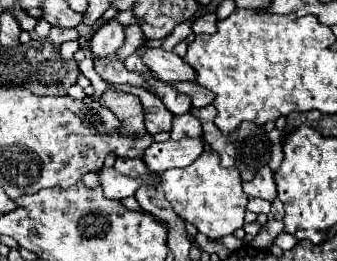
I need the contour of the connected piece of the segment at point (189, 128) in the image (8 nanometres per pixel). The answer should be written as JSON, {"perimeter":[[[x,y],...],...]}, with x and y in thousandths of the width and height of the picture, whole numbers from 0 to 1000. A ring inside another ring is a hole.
{"perimeter":[[[549,433],[513,456],[513,494],[507,494],[507,533],[579,533],[596,525],[596,471],[579,441]]]}

